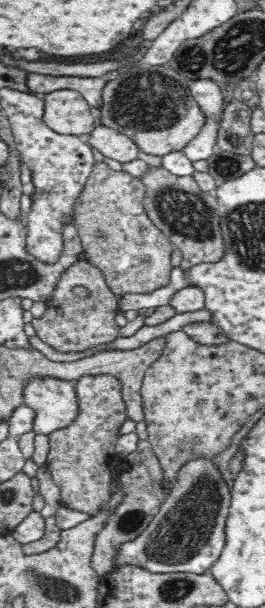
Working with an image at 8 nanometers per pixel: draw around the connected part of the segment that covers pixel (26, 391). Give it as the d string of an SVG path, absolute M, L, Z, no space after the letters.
M31 376L22 391L22 405L33 411L32 431L47 435L75 421L77 394L74 382L53 376Z

